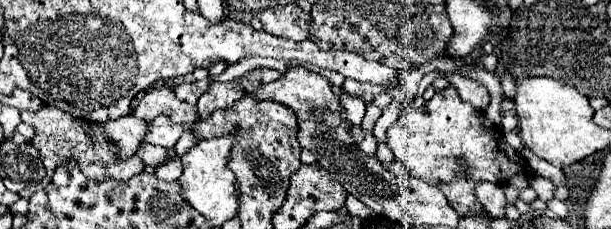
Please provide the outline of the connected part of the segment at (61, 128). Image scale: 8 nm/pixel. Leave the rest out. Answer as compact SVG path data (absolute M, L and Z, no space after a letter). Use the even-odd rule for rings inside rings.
M42 105L38 111L22 111L20 115L22 115L24 123L34 127L32 145L40 153L44 169L46 169L44 183L51 181L52 173L58 167L58 163L64 163L70 157L80 161L82 173L86 173L88 179L92 179L92 181L102 181L108 177L118 179L118 181L128 181L130 177L144 171L144 161L138 155L132 155L128 159L118 159L118 147L116 147L116 143L110 143L110 139L106 139L106 133L100 127L102 123L88 123L88 121L76 119L74 115L70 115L62 109L50 107L50 105ZM84 125L90 125L90 129L94 131L92 139L90 139L90 133L86 133Z

